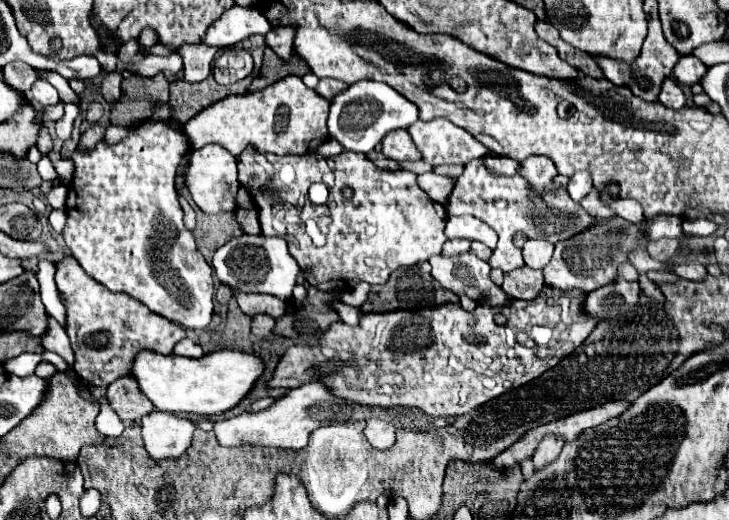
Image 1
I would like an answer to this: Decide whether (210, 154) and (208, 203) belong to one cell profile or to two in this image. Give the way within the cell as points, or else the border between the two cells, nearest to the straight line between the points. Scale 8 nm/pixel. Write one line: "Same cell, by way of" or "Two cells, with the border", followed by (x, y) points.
Same cell, by way of (209, 179)

